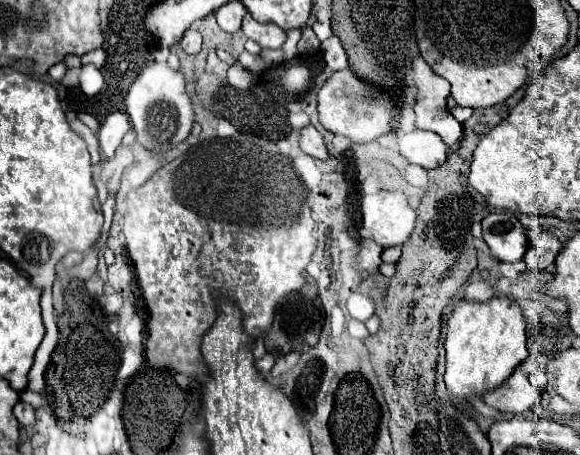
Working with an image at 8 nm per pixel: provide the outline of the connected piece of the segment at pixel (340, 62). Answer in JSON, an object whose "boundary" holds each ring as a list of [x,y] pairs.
{"boundary":[[[330,36],[328,40],[324,40],[320,44],[320,52],[322,52],[328,68],[332,68],[332,70],[348,68],[348,58],[346,58],[346,52],[344,52],[338,36]]]}

